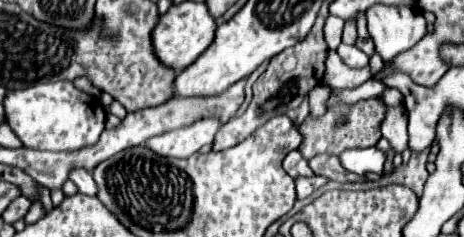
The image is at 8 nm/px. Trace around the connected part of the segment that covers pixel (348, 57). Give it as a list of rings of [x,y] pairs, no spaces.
[[[340,44],[340,46],[336,48],[336,52],[338,52],[338,56],[342,58],[342,62],[344,62],[346,66],[350,66],[350,68],[364,68],[364,66],[368,66],[368,56],[366,56],[362,50],[358,50],[356,46]]]

